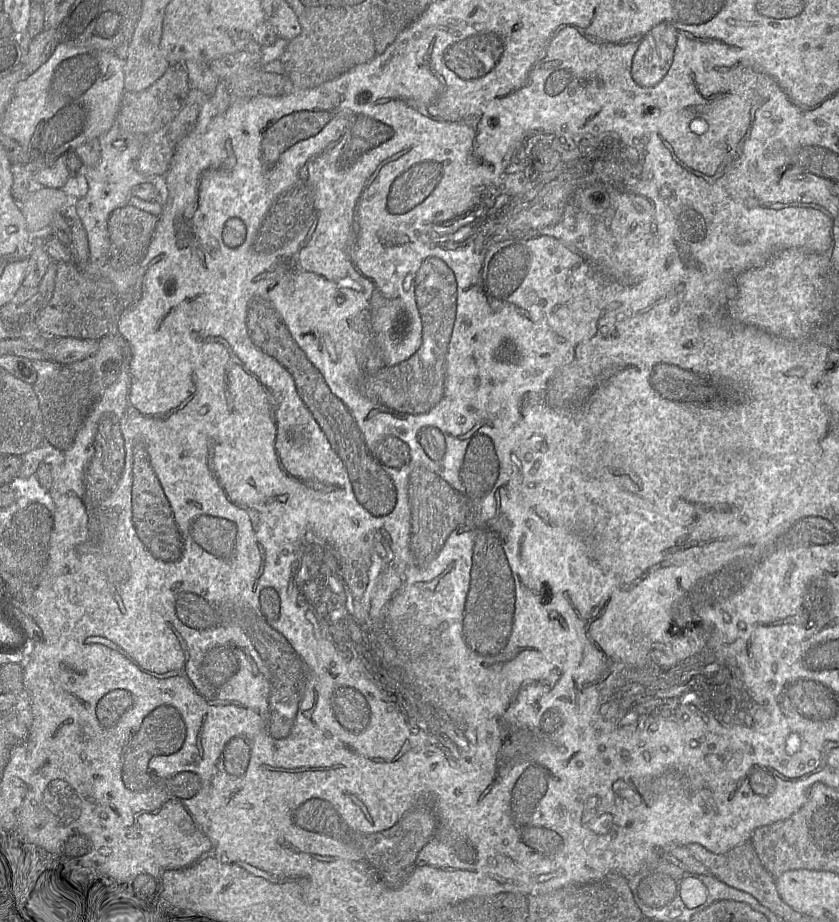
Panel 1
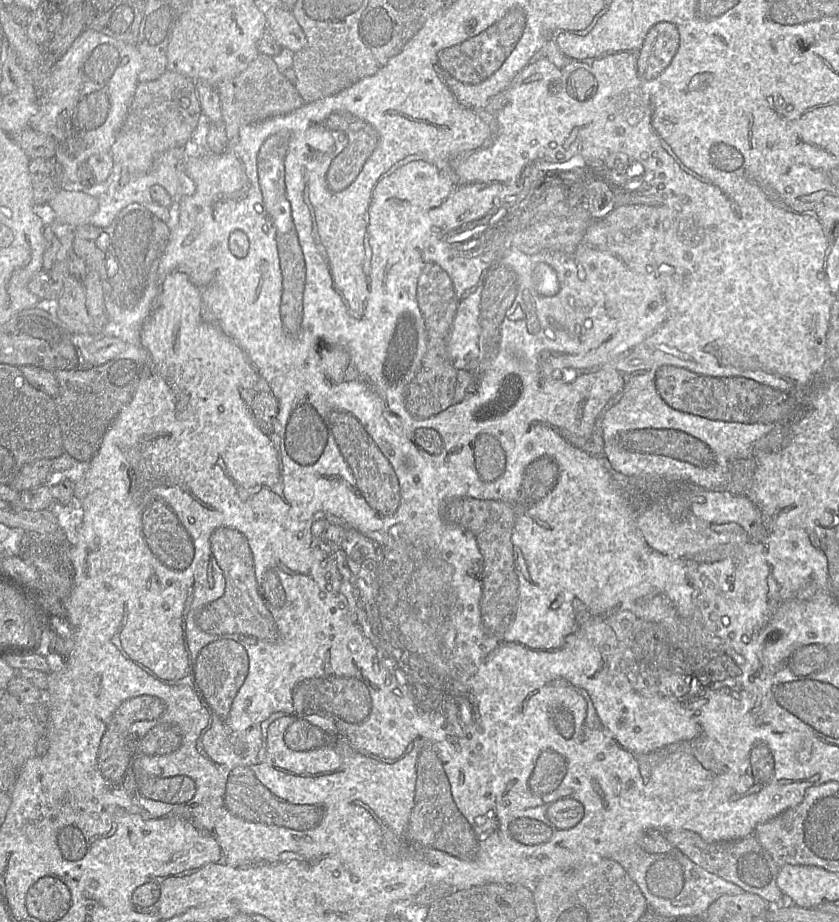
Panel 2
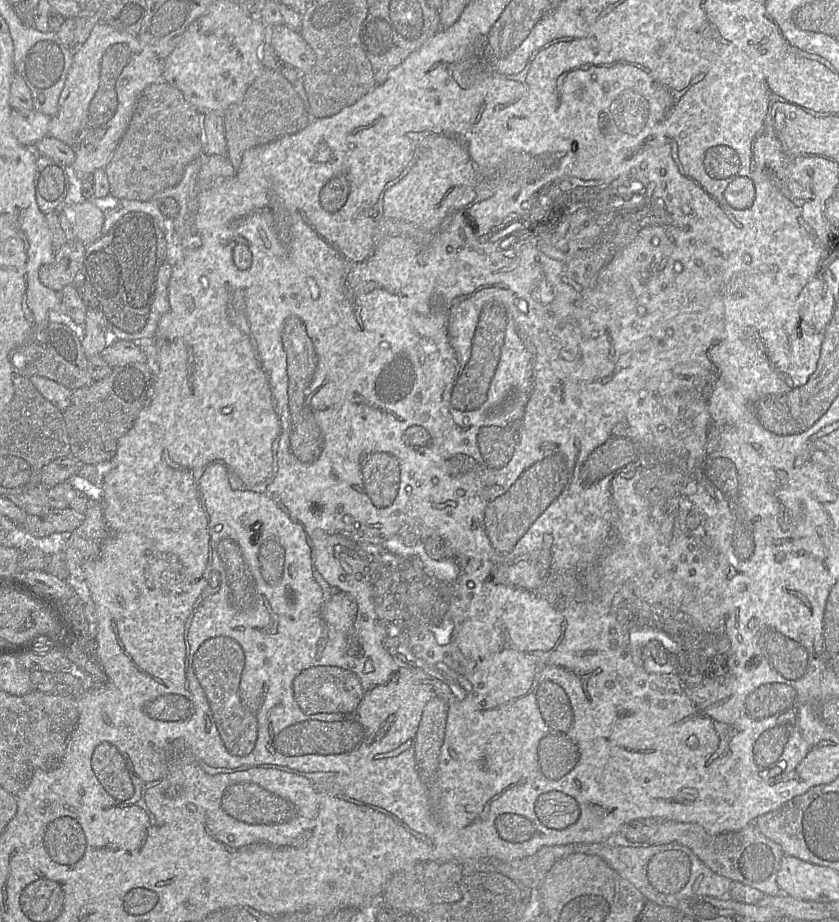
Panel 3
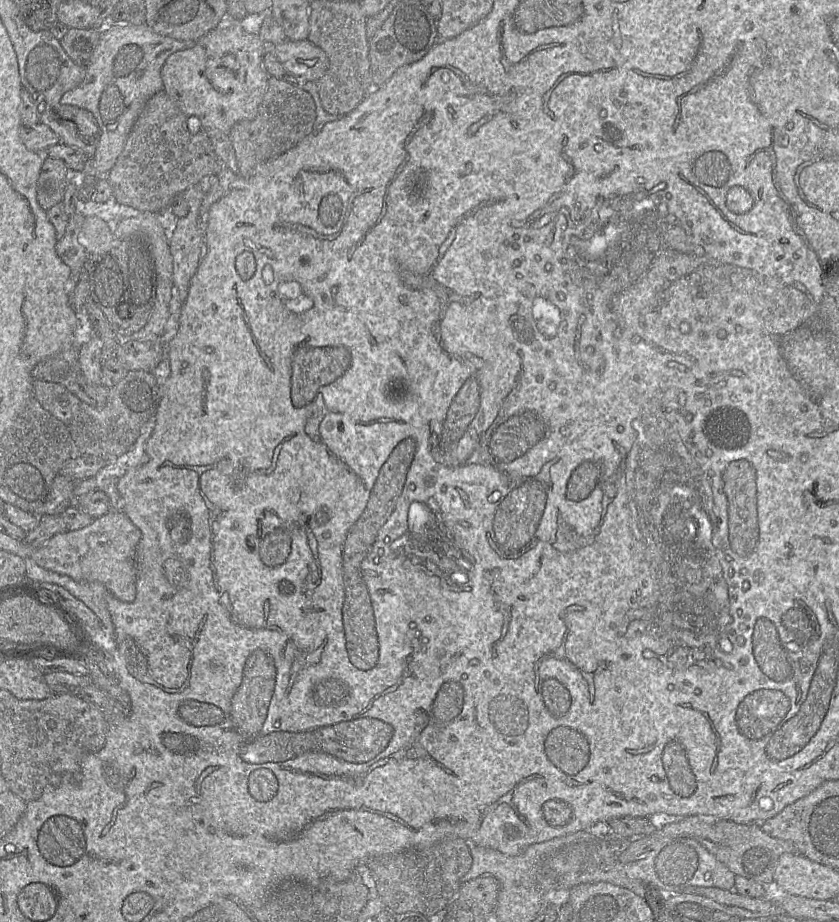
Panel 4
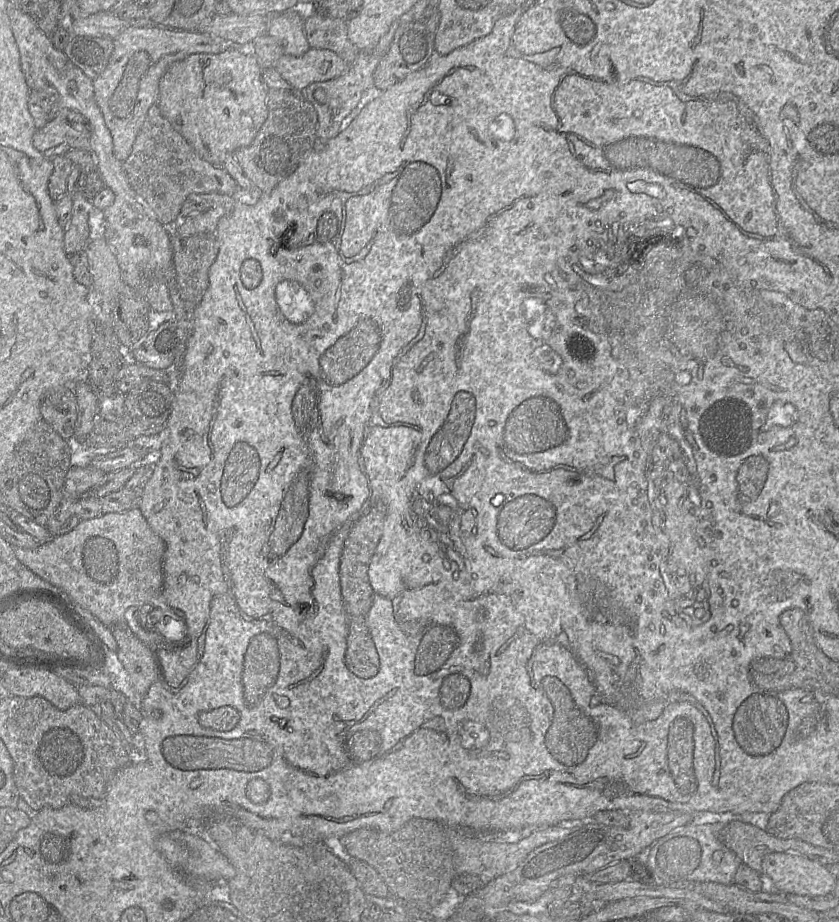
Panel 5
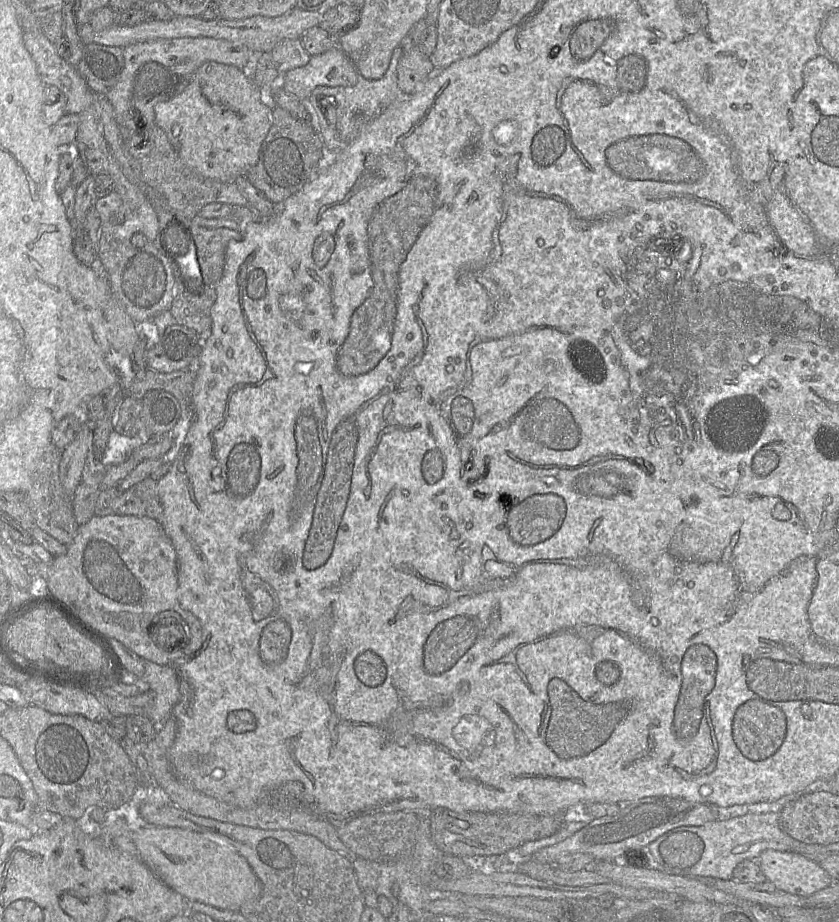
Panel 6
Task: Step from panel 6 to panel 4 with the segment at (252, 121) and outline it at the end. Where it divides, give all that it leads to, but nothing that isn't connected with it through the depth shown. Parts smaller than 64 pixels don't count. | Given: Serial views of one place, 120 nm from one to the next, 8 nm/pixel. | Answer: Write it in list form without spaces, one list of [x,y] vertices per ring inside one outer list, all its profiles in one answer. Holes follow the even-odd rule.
[[[224,20],[196,41],[194,47],[170,55],[161,70],[164,91],[186,115],[197,117],[207,136],[228,135],[239,121],[255,118],[270,77],[263,66],[266,45],[259,34],[247,33],[239,21]]]

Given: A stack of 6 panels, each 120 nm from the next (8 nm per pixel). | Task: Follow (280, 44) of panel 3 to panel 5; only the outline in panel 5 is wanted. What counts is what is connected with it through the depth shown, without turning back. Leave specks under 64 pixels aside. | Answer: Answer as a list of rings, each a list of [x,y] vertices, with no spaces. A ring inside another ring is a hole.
[[[310,48],[299,57],[283,54],[275,68],[295,91],[302,91],[311,83],[342,76],[348,71],[349,66],[329,49]]]

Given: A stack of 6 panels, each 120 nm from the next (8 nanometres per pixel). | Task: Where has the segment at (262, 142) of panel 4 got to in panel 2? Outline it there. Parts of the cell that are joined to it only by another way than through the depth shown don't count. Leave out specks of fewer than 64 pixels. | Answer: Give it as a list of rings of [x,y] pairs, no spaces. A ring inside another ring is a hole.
[[[259,53],[238,76],[218,83],[217,91],[220,97],[228,146],[230,143],[236,142],[243,126],[287,115],[305,103],[295,86],[279,71],[273,59],[262,53]]]

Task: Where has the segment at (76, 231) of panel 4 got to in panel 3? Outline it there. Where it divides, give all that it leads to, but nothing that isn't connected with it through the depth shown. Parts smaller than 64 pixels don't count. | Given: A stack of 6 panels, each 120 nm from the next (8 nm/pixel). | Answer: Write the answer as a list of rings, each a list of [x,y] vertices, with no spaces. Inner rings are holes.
[[[76,237],[65,244],[55,253],[53,263],[43,265],[39,269],[41,283],[60,292],[65,285],[74,284],[76,276],[81,273],[85,247]]]

